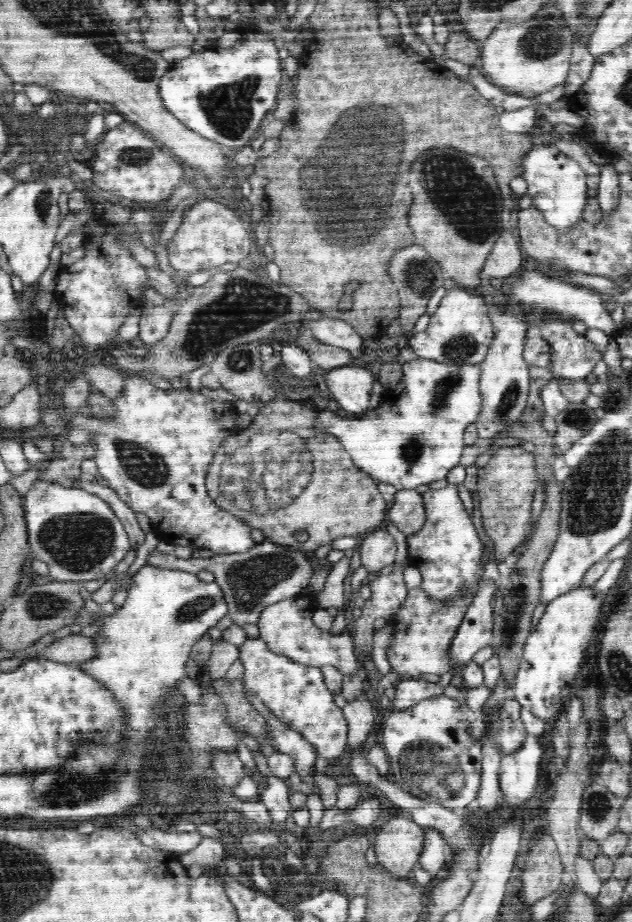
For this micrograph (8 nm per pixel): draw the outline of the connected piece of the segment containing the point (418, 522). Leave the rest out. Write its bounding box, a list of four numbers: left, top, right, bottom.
[387,489,426,536]

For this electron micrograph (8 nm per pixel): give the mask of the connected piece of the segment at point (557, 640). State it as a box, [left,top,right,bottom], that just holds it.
[512,586,604,720]

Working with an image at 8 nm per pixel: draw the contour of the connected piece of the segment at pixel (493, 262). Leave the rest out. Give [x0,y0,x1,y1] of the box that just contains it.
[481,230,522,279]

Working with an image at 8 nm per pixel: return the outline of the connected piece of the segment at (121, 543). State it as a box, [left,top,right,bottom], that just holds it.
[23,477,132,583]

